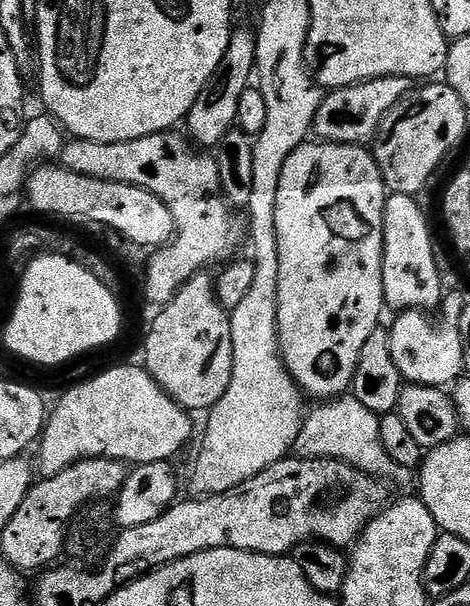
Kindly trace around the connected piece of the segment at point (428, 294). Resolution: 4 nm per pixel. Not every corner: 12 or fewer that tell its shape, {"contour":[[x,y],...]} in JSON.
{"contour":[[385,201],[390,309],[440,309],[433,232],[418,201]]}

